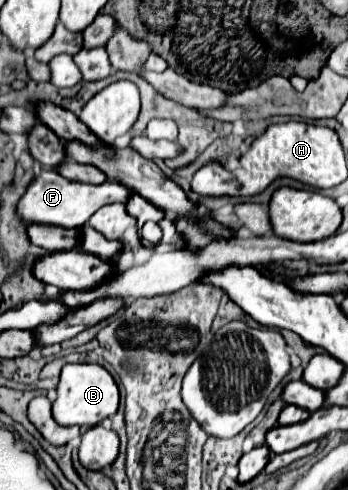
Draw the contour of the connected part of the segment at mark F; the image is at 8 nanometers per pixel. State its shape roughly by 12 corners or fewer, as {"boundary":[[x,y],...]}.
{"boundary":[[53,169],[19,199],[25,225],[85,225],[129,189],[69,181]]}

